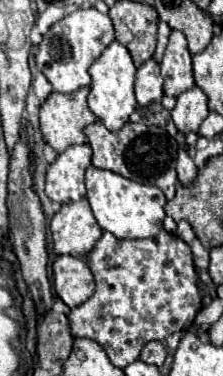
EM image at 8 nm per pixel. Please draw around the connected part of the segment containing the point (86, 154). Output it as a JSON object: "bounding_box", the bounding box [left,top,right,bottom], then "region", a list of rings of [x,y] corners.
{"bounding_box":[47,143,91,203],"region":[[[87,143],[73,145],[59,153],[57,159],[47,167],[47,197],[57,203],[71,203],[85,197],[83,175],[89,165],[91,147]]]}

